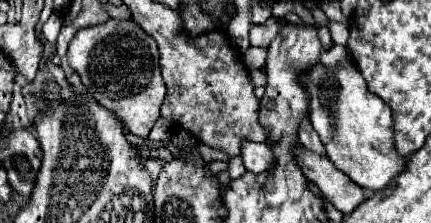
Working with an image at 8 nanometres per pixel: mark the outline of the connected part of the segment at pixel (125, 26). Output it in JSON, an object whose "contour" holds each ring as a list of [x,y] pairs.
{"contour":[[[109,20],[83,28],[71,40],[67,58],[89,94],[93,94],[101,106],[117,114],[131,134],[141,138],[149,136],[153,124],[161,116],[161,102],[167,86],[159,70],[157,44],[141,26],[133,20]]]}

